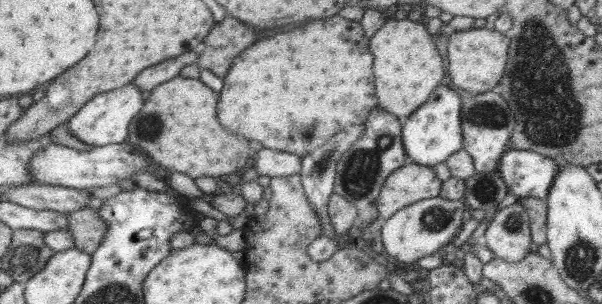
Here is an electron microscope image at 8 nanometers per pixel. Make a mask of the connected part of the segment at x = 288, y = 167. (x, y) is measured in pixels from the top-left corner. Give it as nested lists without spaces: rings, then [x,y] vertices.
[[[264,148],[252,155],[259,176],[294,176],[302,170],[302,157],[290,152]]]

